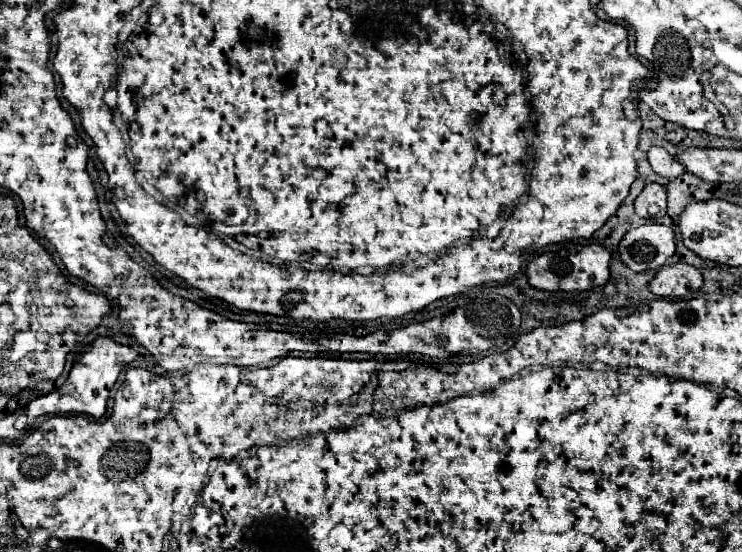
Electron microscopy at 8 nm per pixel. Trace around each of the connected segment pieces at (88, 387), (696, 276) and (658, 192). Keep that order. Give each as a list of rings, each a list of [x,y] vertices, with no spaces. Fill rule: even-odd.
[[[96,338],[86,352],[78,354],[78,358],[70,370],[70,376],[68,376],[66,384],[60,386],[60,390],[40,396],[28,404],[28,424],[32,426],[42,414],[46,416],[46,414],[62,414],[62,412],[80,412],[80,414],[84,412],[94,418],[104,416],[110,388],[118,380],[118,374],[122,372],[122,368],[128,366],[136,358],[138,358],[138,352],[134,348],[116,344],[110,338]]]
[[[678,262],[672,266],[662,266],[656,278],[650,282],[650,292],[662,298],[682,298],[700,290],[702,274],[698,268]]]
[[[646,184],[644,190],[640,192],[640,196],[636,198],[636,214],[642,218],[662,218],[666,214],[666,188],[660,184]],[[656,204],[660,208],[660,212],[656,216],[648,214],[648,206]]]

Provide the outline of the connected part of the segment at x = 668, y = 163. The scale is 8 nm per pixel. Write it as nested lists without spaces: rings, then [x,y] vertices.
[[[658,146],[650,148],[648,162],[650,162],[650,166],[652,166],[652,170],[656,174],[660,174],[660,176],[664,176],[668,180],[674,180],[676,176],[686,172],[686,168],[674,156],[670,156],[664,148],[658,148]]]

